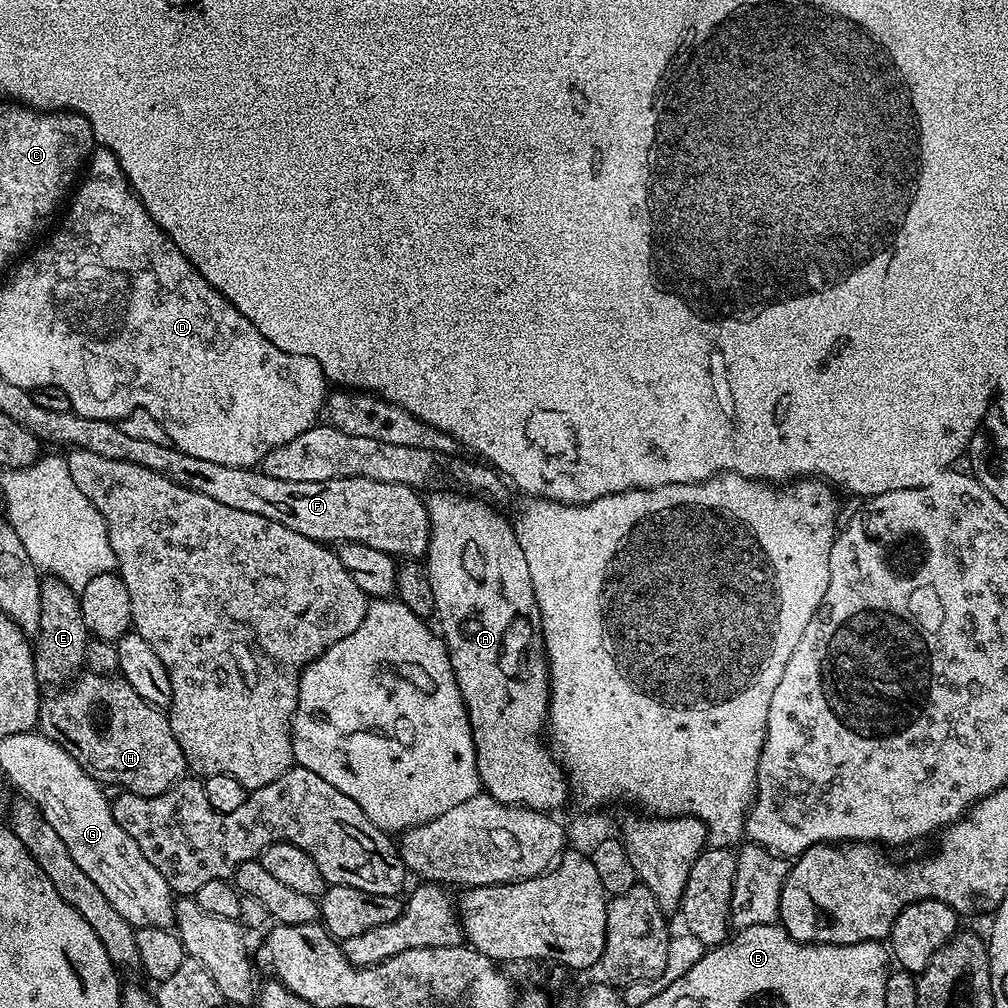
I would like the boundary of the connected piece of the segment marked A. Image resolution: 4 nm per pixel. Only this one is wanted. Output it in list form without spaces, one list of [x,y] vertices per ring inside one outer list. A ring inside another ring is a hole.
[[[433,491],[427,497],[428,517],[430,518],[430,538],[426,553],[426,571],[430,578],[430,590],[434,590],[435,619],[440,619],[439,635],[448,646],[448,656],[452,660],[454,678],[458,682],[458,690],[464,699],[464,707],[468,710],[468,721],[472,727],[473,744],[476,747],[476,773],[480,776],[480,787],[487,795],[503,804],[519,804],[522,808],[532,808],[536,812],[551,813],[552,808],[560,808],[570,800],[568,777],[558,763],[557,757],[550,751],[549,745],[540,735],[545,735],[548,723],[548,698],[550,681],[548,678],[548,653],[544,650],[544,635],[540,633],[540,611],[534,598],[534,582],[530,582],[530,566],[526,566],[526,554],[516,537],[516,529],[511,519],[500,513],[495,507],[486,506],[483,499],[471,494],[461,495],[456,492]]]

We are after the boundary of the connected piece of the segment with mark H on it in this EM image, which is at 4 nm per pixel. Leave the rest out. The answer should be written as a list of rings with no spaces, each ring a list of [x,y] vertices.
[[[85,671],[77,675],[71,681],[70,686],[61,687],[53,696],[45,695],[40,701],[40,723],[38,731],[40,735],[50,738],[90,778],[94,778],[102,786],[117,784],[117,789],[125,792],[133,792],[139,796],[157,796],[175,784],[185,775],[186,765],[182,746],[178,746],[178,738],[174,738],[174,730],[170,730],[170,722],[167,715],[161,709],[155,708],[150,702],[146,702],[119,675],[103,676],[97,672]]]

